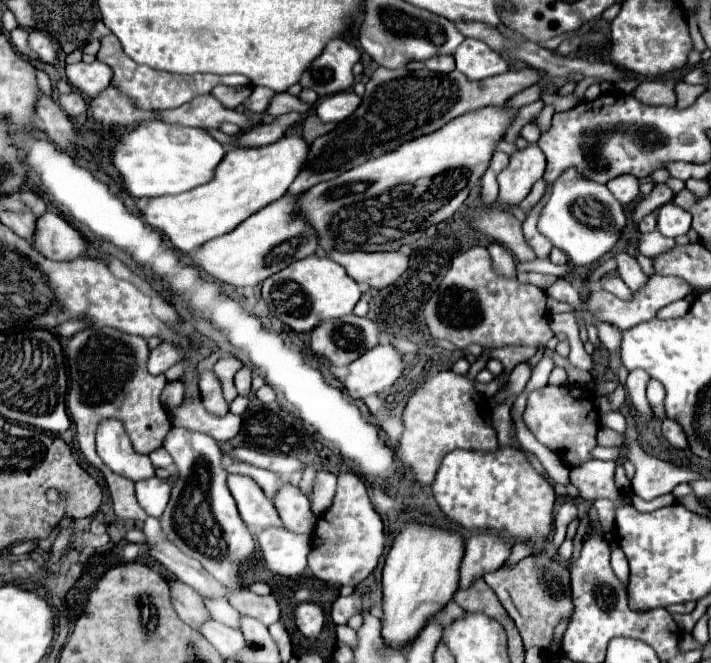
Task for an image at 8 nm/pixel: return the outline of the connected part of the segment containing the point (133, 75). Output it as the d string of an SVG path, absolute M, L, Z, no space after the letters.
M108 35L108 39L102 39L100 41L102 47L100 47L100 53L98 53L98 61L106 63L112 67L114 71L114 77L112 77L112 83L122 91L122 93L128 93L128 97L132 97L132 101L136 103L136 107L140 109L176 109L184 103L188 103L190 99L194 99L196 95L204 95L204 93L210 93L216 85L248 85L250 79L244 77L244 75L172 75L172 73L164 73L164 71L156 71L156 69L150 69L148 65L138 65L136 61L132 61L120 41L114 37L114 35Z

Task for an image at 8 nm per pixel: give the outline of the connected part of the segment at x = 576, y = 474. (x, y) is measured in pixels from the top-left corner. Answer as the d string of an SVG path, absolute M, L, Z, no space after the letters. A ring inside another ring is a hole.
M592 461L578 469L572 469L570 479L586 501L594 501L600 497L616 501L620 497L620 489L614 483L614 469L614 461Z

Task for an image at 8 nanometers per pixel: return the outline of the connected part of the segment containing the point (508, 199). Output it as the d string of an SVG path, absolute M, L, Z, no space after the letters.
M530 145L510 157L510 165L498 175L500 205L518 205L544 175L546 159L538 145Z

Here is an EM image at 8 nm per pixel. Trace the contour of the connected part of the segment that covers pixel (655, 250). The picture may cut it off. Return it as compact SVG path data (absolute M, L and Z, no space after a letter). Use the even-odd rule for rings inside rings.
M652 231L648 235L640 235L640 241L638 241L640 253L646 257L652 257L652 259L670 251L674 245L676 245L674 239L668 239L664 235L660 235L658 231Z

